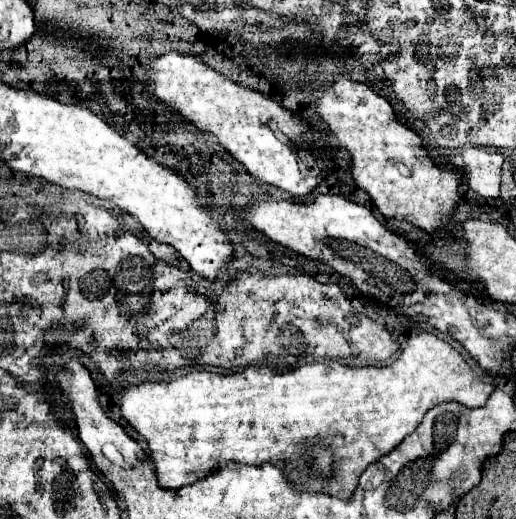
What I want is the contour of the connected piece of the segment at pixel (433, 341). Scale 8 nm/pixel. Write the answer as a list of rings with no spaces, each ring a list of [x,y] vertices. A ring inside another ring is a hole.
[[[424,332],[408,338],[400,358],[388,366],[352,368],[338,364],[336,360],[326,360],[306,364],[284,374],[264,366],[250,366],[244,372],[234,372],[228,376],[198,370],[170,380],[142,380],[136,384],[124,384],[118,406],[128,424],[148,442],[150,458],[154,466],[158,466],[158,484],[162,488],[176,490],[180,486],[192,484],[204,478],[210,468],[216,468],[228,460],[240,464],[284,460],[288,476],[294,484],[302,484],[304,488],[312,490],[328,490],[334,496],[348,498],[366,466],[394,450],[406,436],[410,436],[432,406],[446,400],[460,402],[468,408],[484,406],[494,388],[496,386],[492,382],[474,374],[458,350],[434,334]],[[314,442],[326,444],[334,450],[334,478],[328,482],[318,480],[316,474],[298,464],[304,452],[304,444]]]

